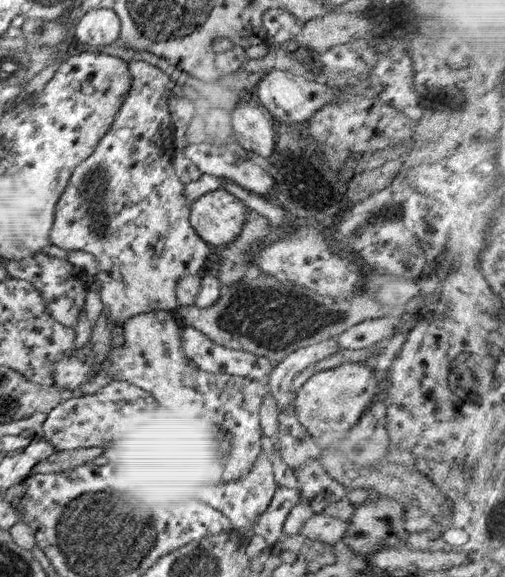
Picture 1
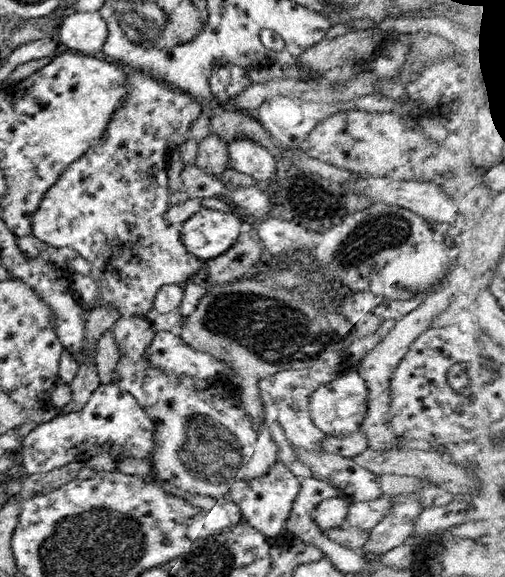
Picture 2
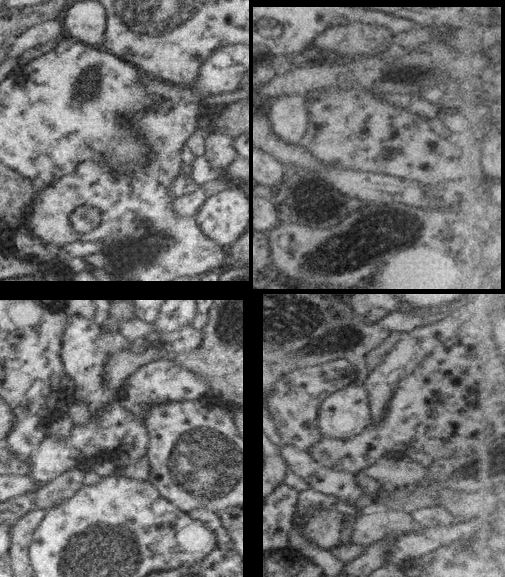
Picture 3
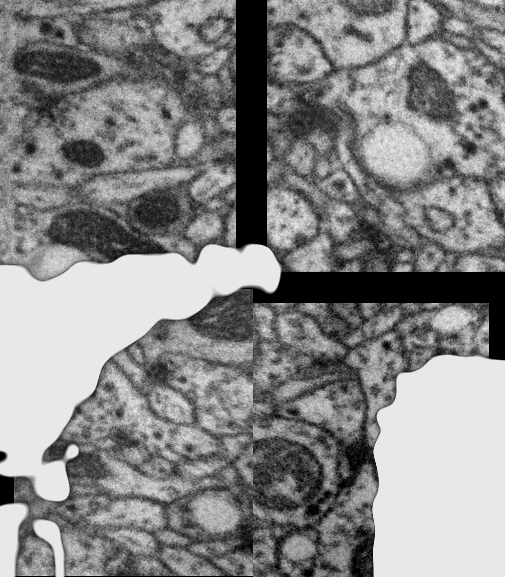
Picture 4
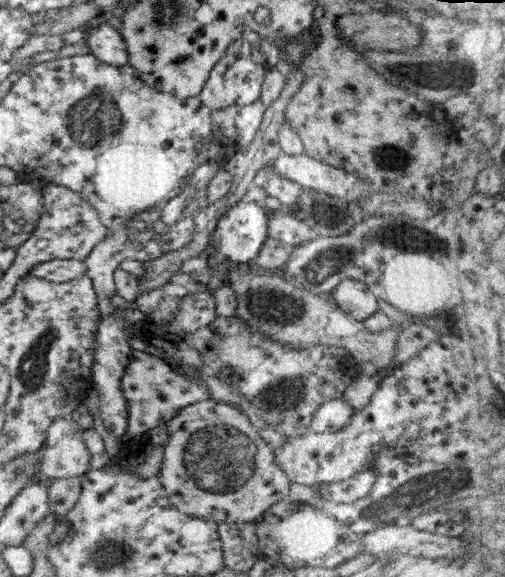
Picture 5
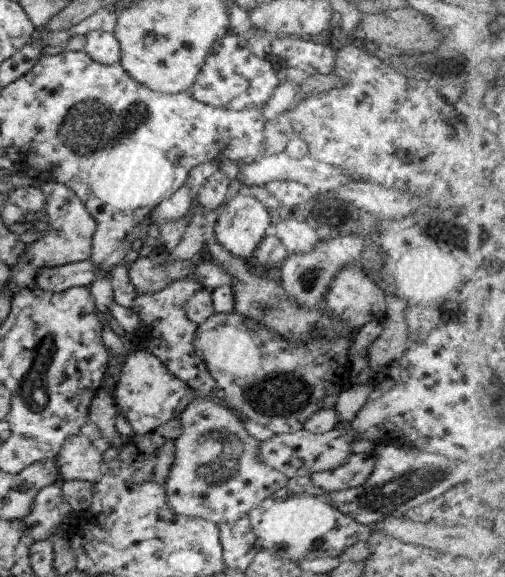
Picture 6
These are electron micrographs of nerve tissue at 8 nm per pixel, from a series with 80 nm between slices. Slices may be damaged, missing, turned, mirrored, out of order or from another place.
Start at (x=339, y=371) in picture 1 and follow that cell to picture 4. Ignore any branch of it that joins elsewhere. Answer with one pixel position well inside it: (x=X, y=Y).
(x=173, y=406)

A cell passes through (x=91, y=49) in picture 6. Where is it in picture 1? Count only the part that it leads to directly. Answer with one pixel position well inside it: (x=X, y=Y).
(x=99, y=29)

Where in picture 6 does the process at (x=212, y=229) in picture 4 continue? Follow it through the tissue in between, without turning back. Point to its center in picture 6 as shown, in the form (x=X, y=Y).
(x=298, y=238)

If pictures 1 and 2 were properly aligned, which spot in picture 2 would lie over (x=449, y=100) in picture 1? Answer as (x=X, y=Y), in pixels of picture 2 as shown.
(x=444, y=111)

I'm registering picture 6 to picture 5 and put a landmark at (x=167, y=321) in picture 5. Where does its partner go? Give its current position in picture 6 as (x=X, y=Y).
(x=164, y=320)

